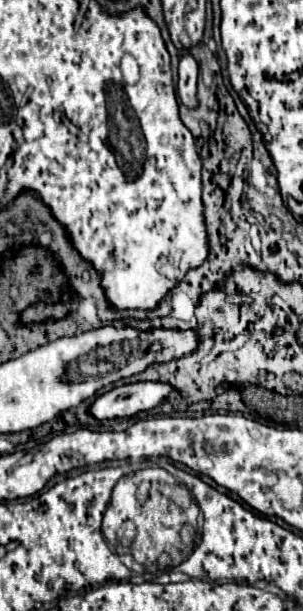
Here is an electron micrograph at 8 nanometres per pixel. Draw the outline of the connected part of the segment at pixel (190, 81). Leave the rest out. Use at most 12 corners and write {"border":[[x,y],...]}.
{"border":[[191,54],[180,58],[177,96],[196,108],[199,66]]}

